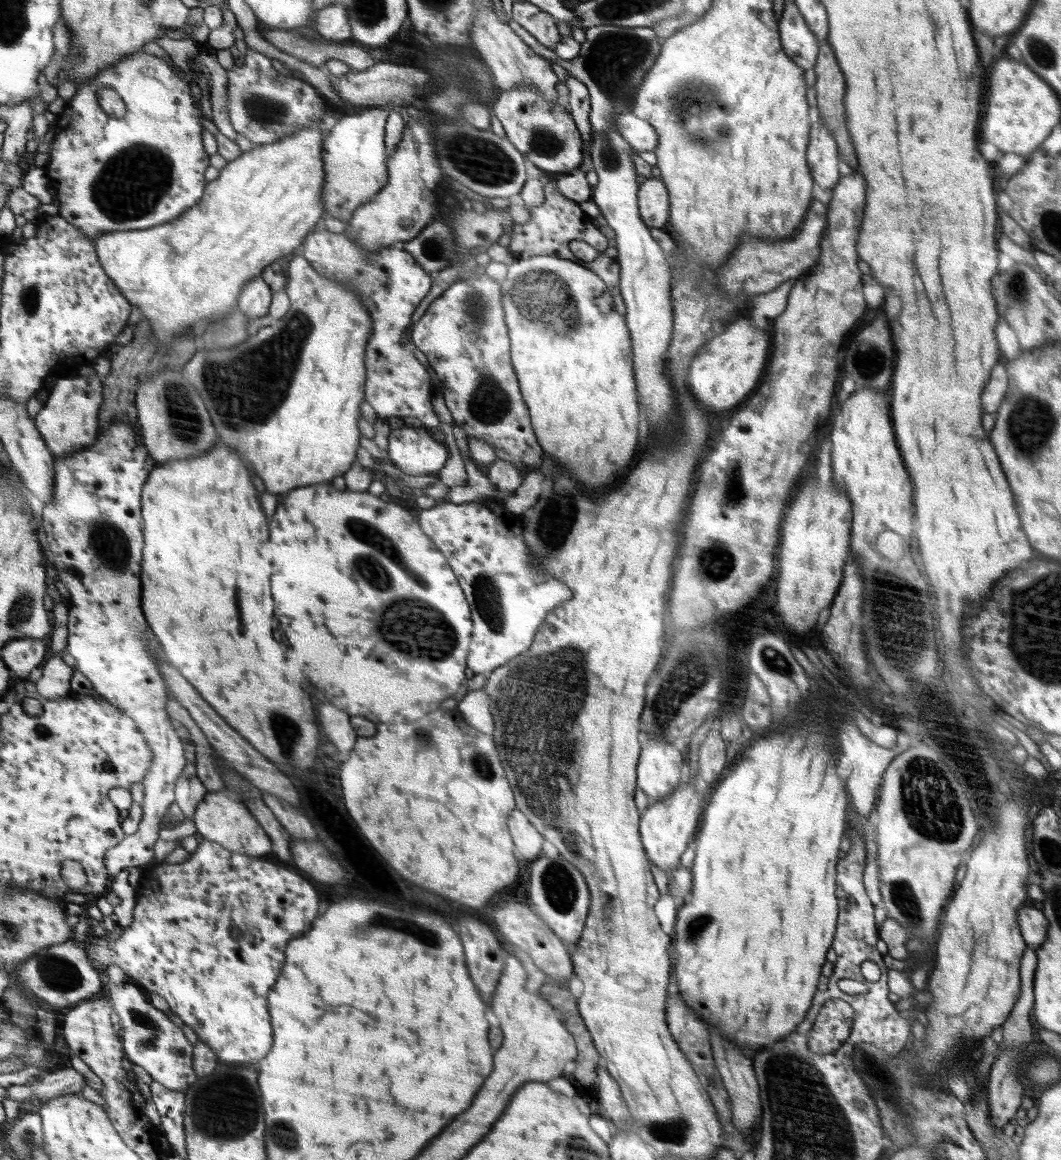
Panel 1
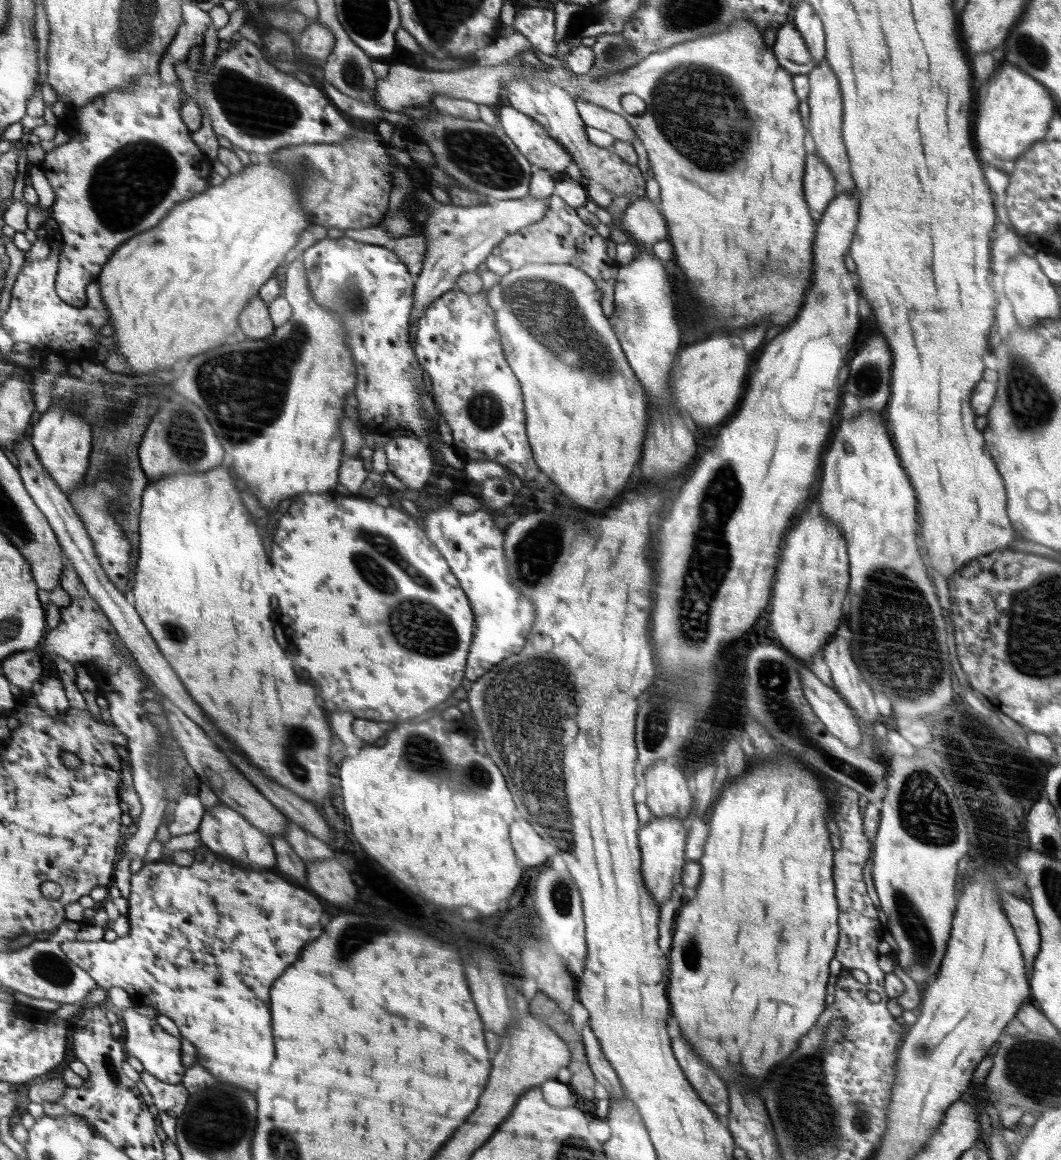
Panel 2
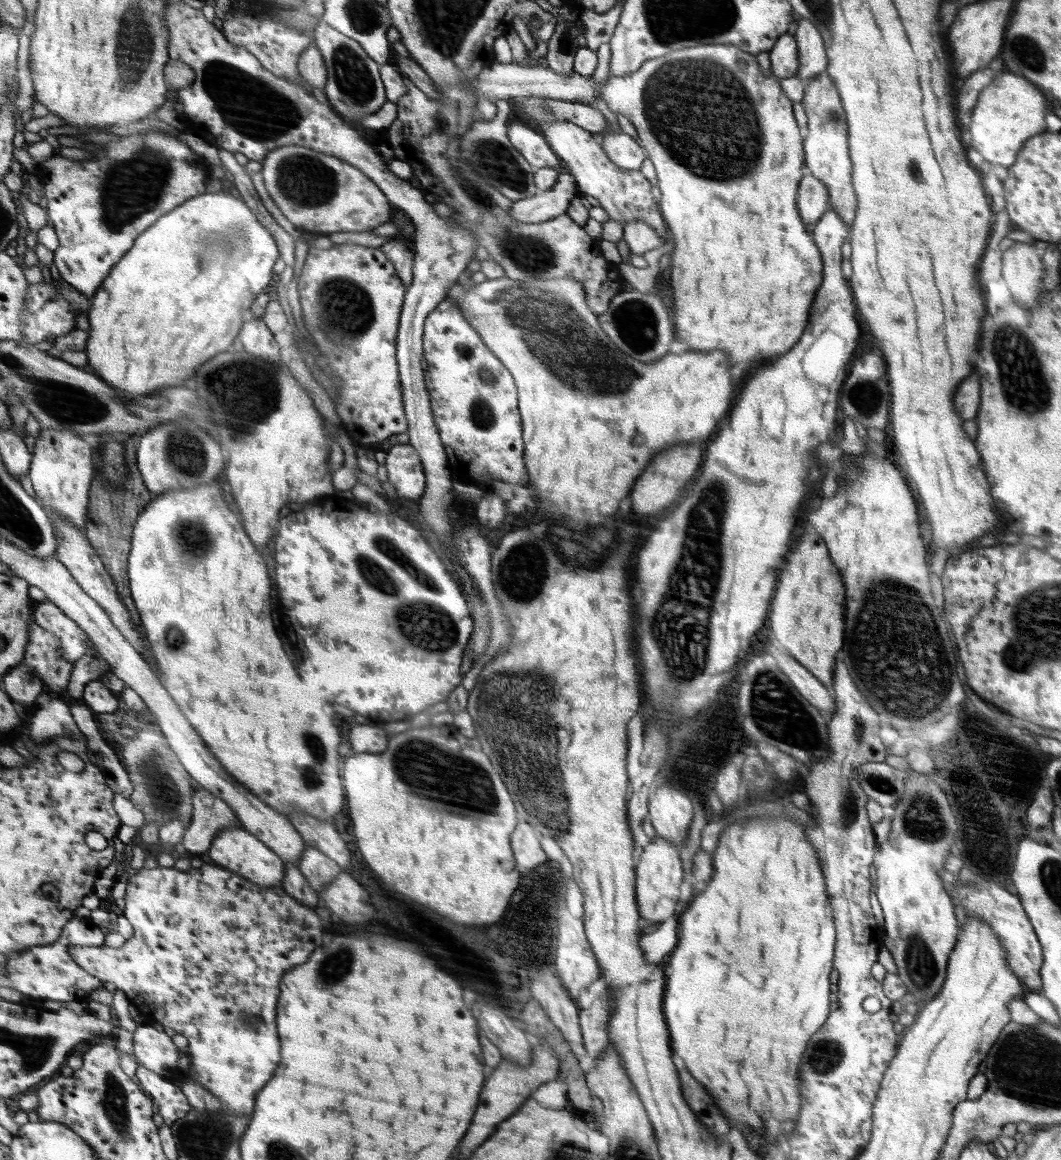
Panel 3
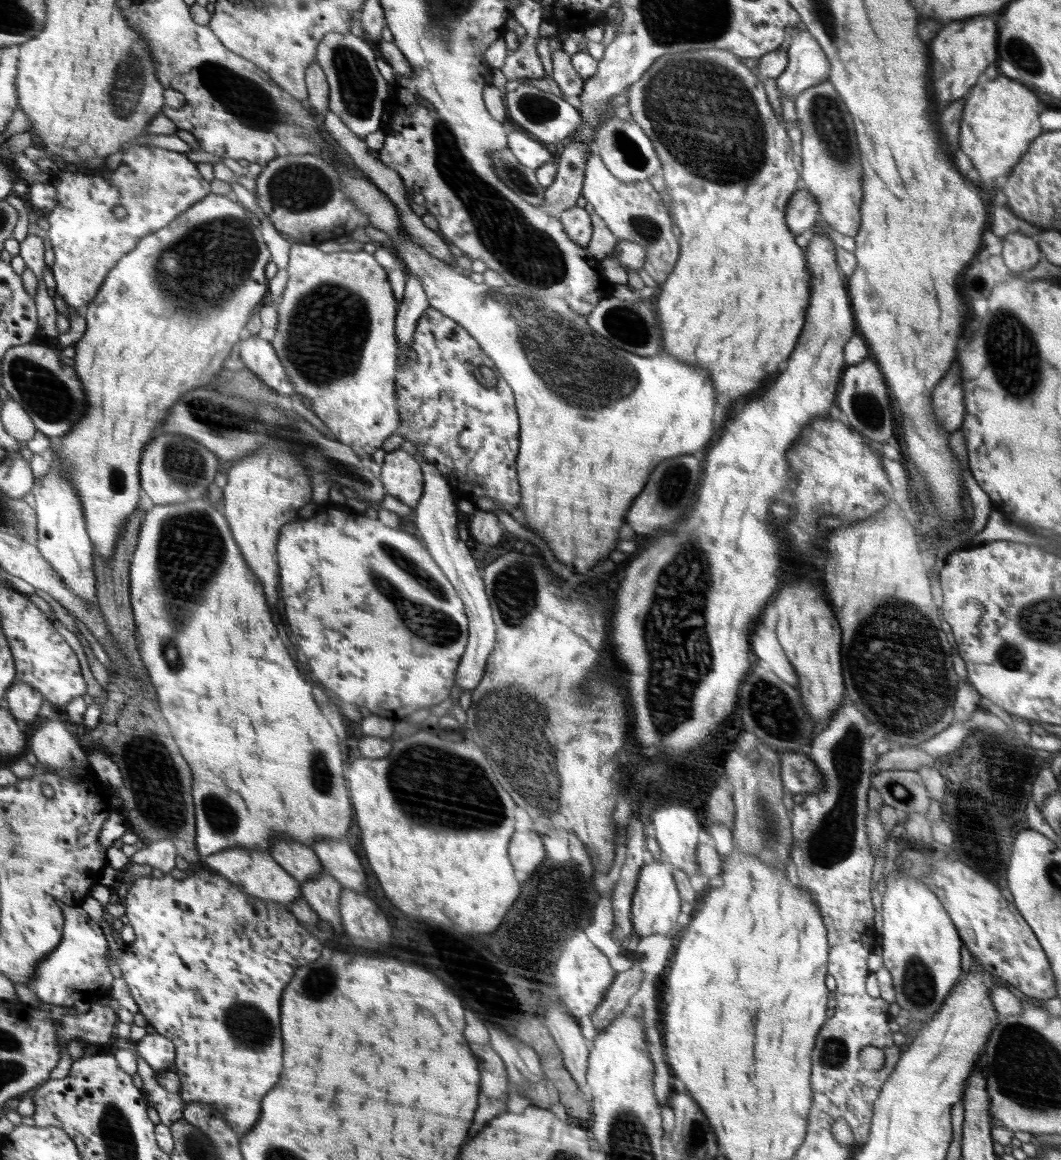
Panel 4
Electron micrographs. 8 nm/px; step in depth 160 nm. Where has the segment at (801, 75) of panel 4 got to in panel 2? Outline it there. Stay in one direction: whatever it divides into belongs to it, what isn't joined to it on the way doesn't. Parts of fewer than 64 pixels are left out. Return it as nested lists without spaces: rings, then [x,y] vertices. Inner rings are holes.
[[[798,2],[798,7],[794,11],[793,26],[804,39],[812,60],[818,65],[825,58],[825,34],[822,22],[810,6],[810,2]]]

